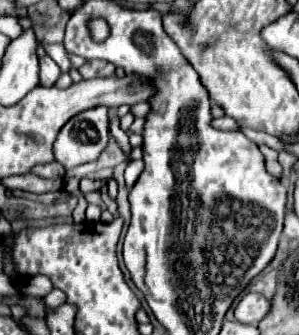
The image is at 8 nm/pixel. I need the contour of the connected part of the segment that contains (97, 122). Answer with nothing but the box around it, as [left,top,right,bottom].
[54,107,110,171]

